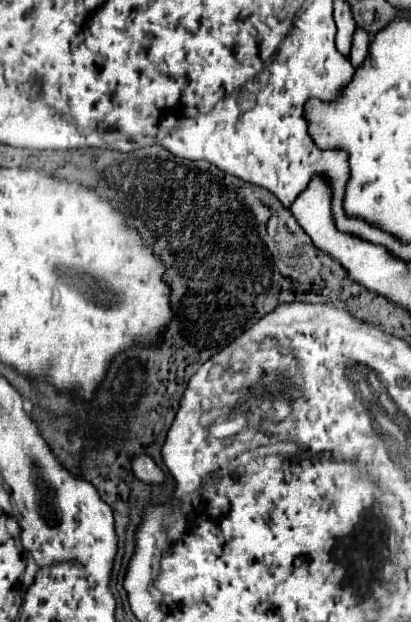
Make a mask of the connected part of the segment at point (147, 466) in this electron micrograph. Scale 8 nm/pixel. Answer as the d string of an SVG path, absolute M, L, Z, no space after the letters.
M137 454L131 458L131 468L133 468L133 474L145 482L151 482L151 484L161 484L163 482L163 472L161 468L145 454Z

